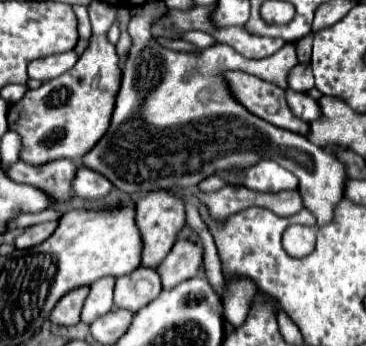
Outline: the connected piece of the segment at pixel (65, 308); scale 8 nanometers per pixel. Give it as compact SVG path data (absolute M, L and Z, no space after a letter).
M78 287L76 291L68 291L68 295L64 295L64 299L60 299L60 303L56 303L56 307L52 309L50 321L60 325L76 325L80 321L80 311L84 299L88 297L88 291L90 287Z

